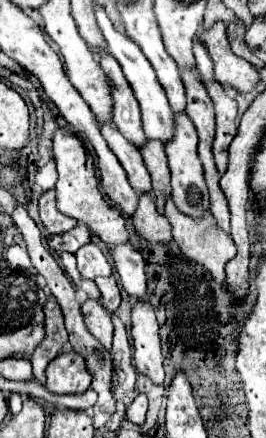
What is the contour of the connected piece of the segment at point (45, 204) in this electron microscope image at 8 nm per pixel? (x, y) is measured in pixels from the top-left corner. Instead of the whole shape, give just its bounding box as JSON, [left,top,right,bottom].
[40,189,76,233]

